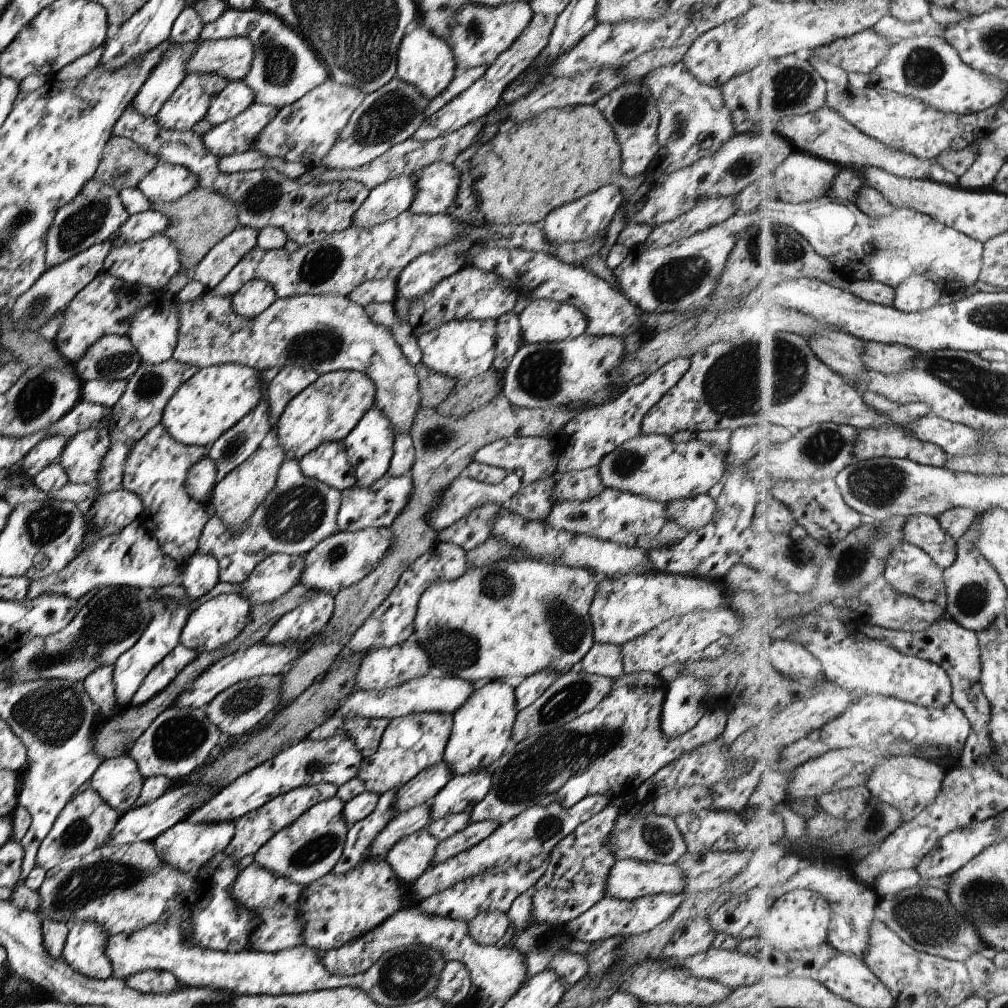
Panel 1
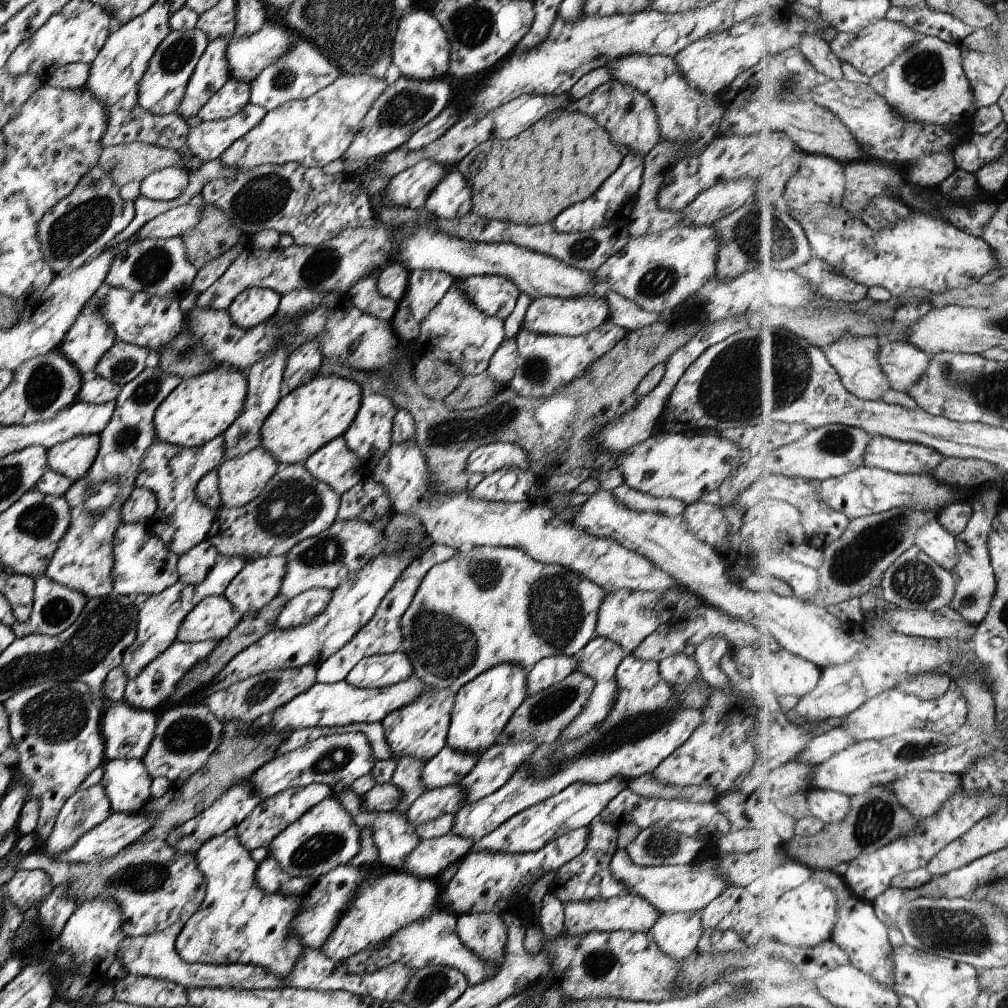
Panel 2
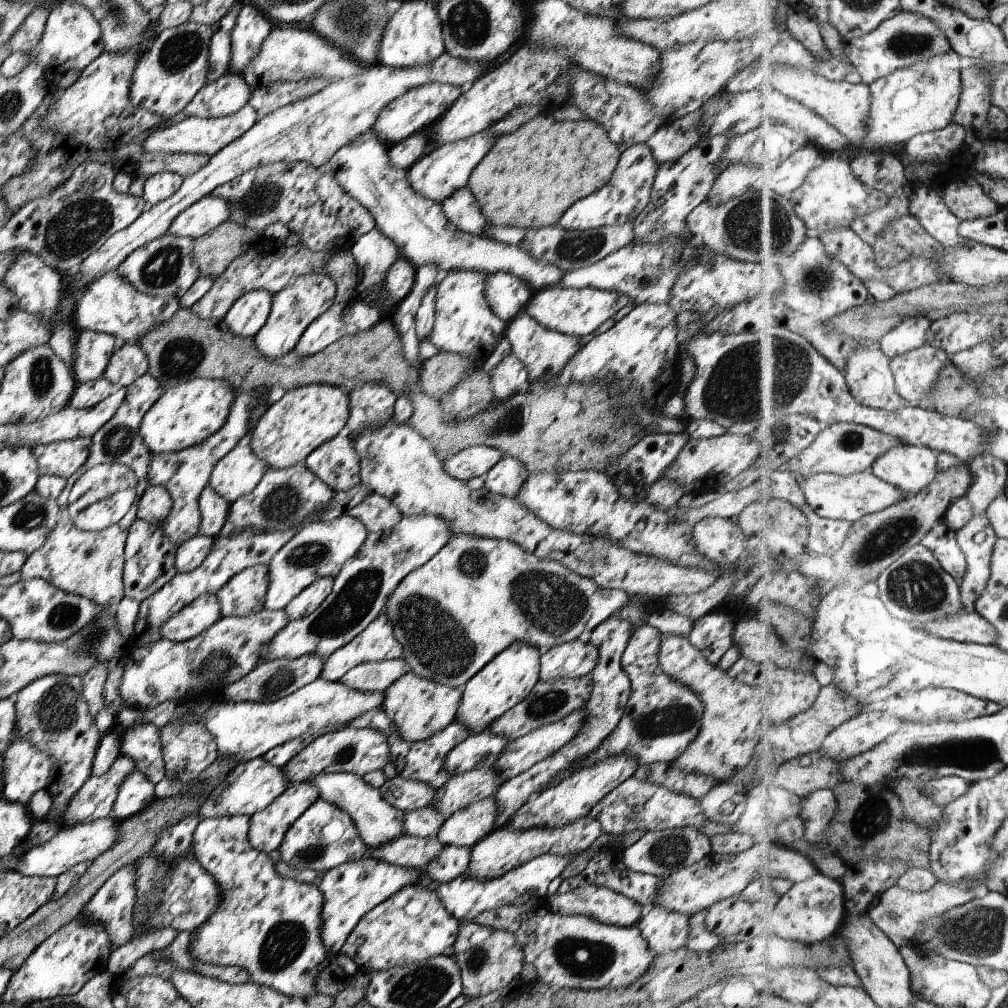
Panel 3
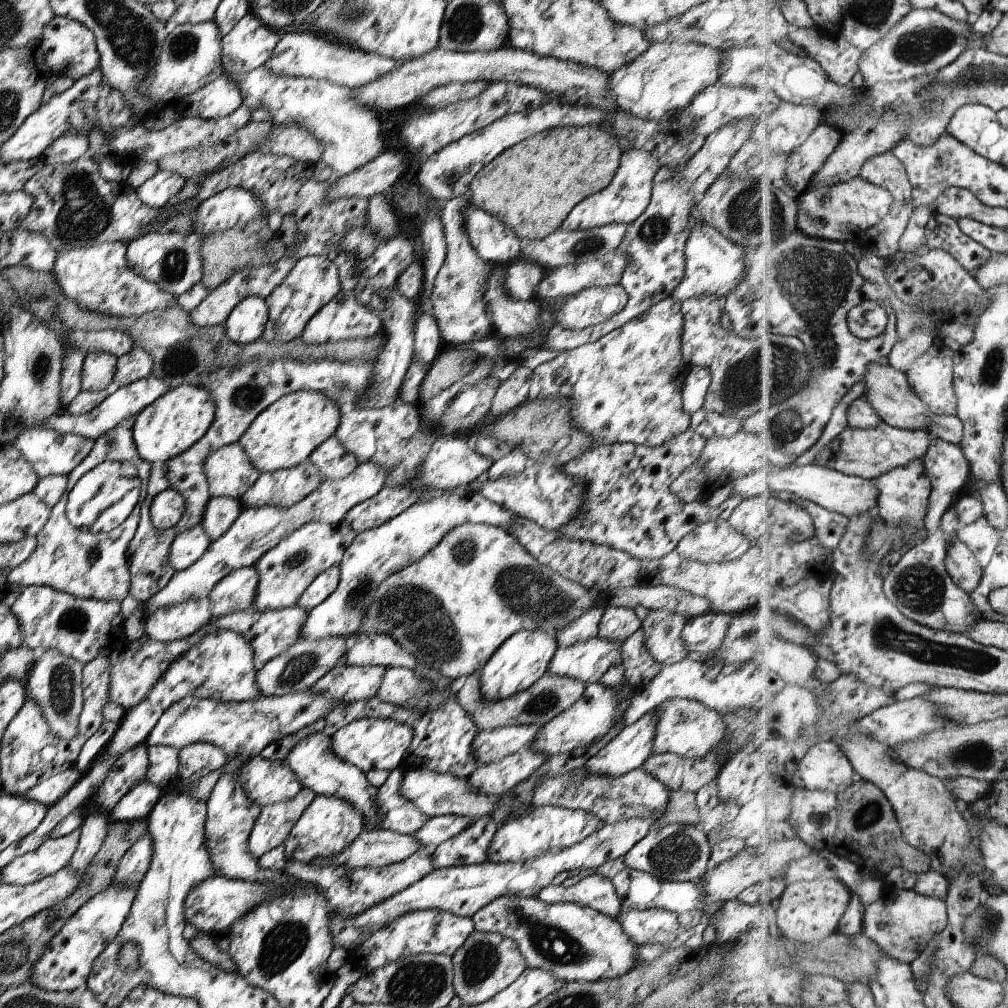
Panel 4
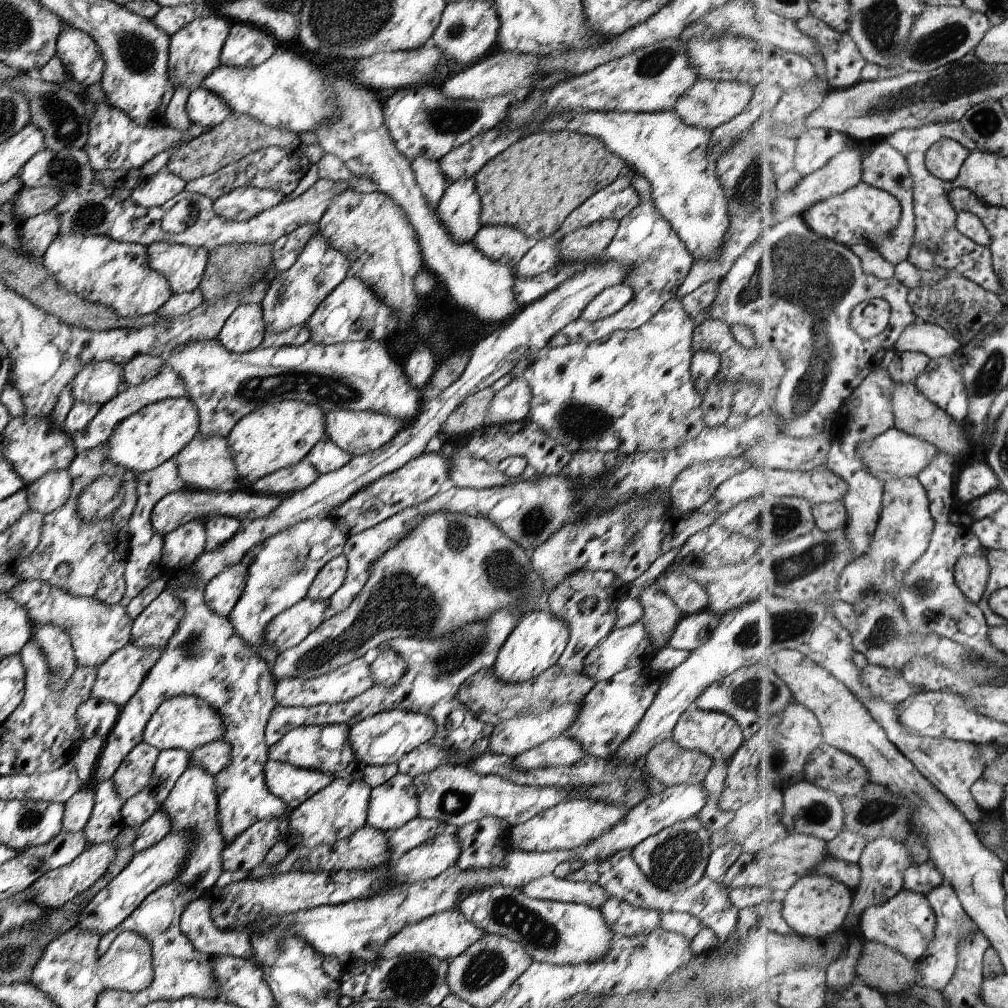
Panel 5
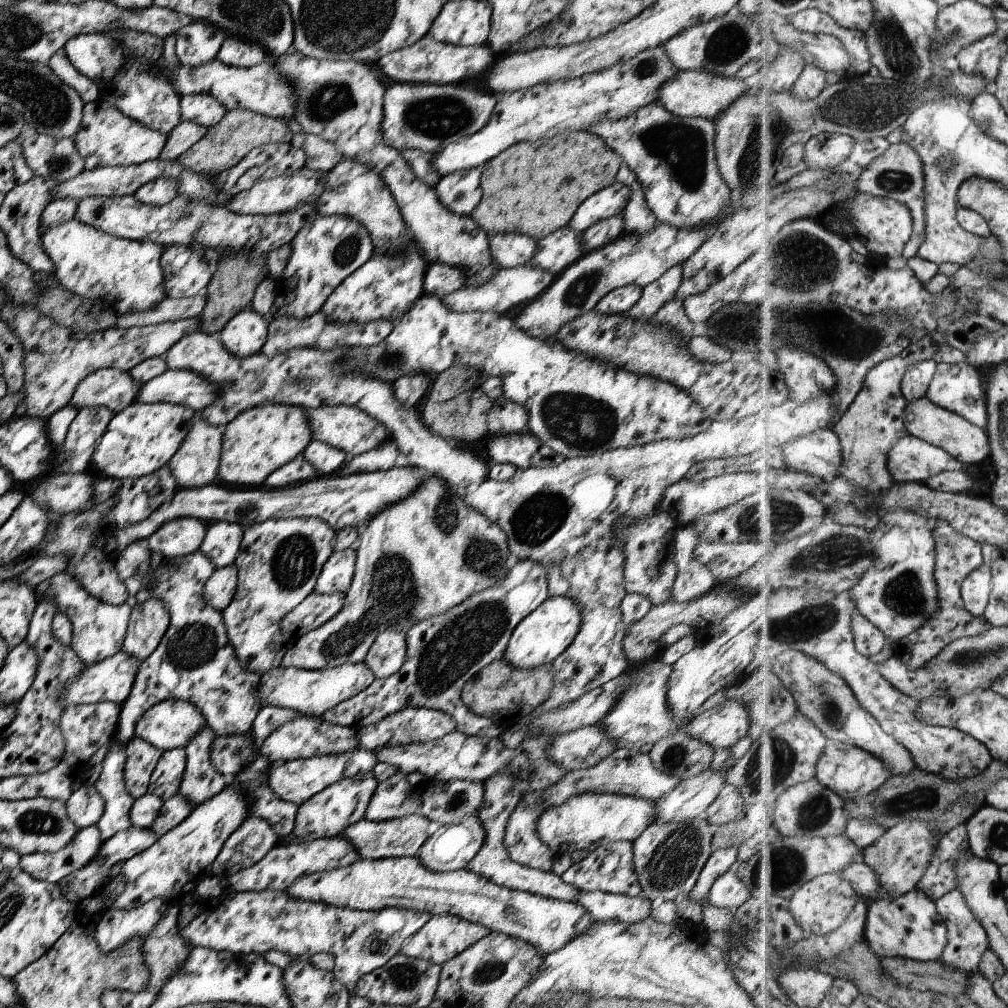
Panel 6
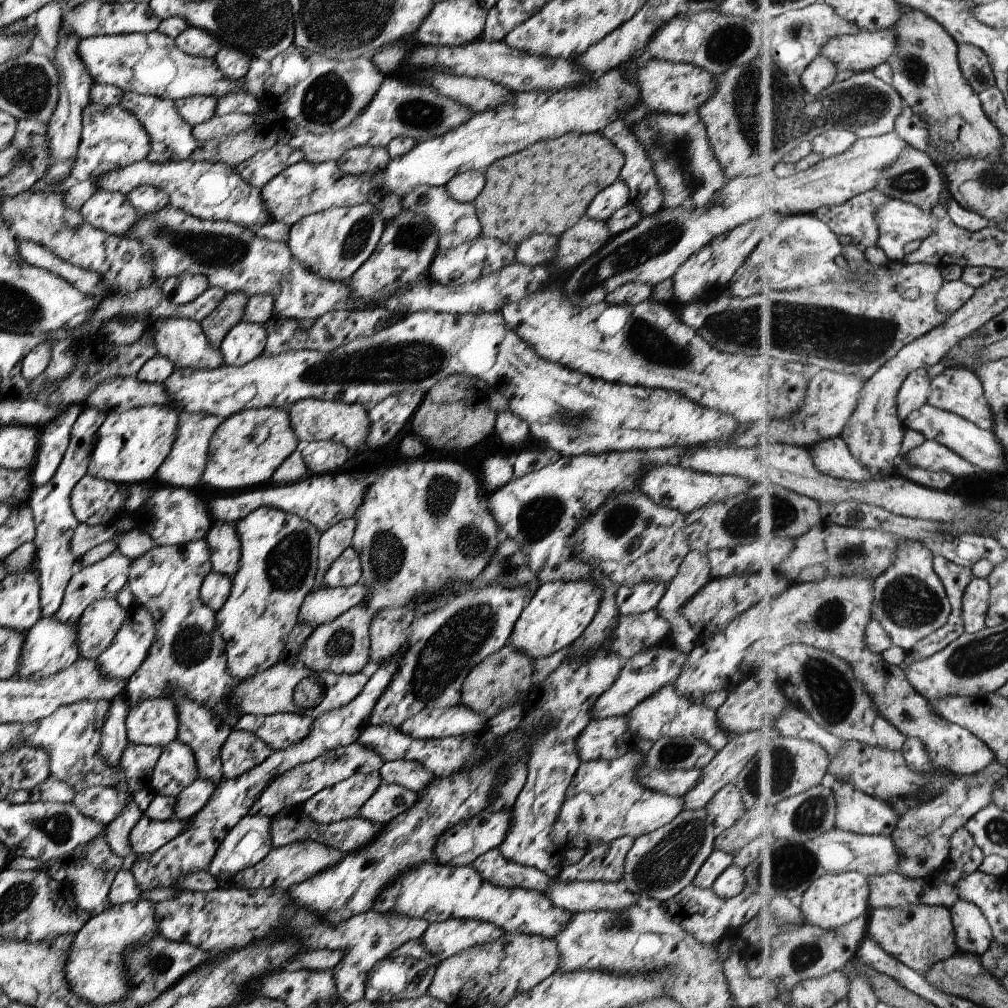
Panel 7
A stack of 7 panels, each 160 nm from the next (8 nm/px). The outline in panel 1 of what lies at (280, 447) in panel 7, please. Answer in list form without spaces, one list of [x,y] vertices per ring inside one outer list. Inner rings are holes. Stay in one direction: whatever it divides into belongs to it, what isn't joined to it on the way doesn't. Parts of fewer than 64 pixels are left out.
[[[329,371],[318,377],[301,393],[291,398],[285,405],[283,412],[275,422],[275,431],[278,445],[284,452],[284,458],[299,460],[310,450],[316,449],[321,443],[342,441],[350,430],[359,422],[359,419],[374,404],[375,381],[365,373],[359,371]]]

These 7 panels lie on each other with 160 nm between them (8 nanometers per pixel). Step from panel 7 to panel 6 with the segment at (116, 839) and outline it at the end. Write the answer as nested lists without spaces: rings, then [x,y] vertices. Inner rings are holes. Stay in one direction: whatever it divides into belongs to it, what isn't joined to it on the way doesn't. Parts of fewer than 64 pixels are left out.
[[[116,739],[106,744],[106,753],[101,761],[100,773],[94,782],[94,789],[103,801],[103,812],[94,824],[102,841],[113,836],[117,831],[131,826],[128,808],[133,799],[126,792],[122,777],[124,763],[124,746]]]

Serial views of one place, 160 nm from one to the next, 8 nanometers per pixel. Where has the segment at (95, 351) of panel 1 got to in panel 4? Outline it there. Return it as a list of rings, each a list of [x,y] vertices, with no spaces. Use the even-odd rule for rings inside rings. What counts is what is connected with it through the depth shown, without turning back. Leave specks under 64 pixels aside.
[[[133,347],[120,357],[116,357],[116,365],[110,385],[114,388],[128,385],[140,378],[145,378],[154,370],[154,360],[144,350]]]

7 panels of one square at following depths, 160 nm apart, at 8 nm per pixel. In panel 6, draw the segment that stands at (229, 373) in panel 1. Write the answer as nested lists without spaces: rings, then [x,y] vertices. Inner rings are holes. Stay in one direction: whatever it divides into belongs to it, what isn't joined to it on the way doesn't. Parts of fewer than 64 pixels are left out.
[[[135,403],[126,406],[109,419],[90,456],[88,470],[121,480],[155,472],[177,452],[196,416],[188,406],[171,403]]]

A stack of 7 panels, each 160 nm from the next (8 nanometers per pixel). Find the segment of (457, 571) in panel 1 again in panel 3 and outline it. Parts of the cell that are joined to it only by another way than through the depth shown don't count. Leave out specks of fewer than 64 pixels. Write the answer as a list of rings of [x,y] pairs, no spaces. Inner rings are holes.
[[[381,612],[353,640],[323,660],[319,677],[338,681],[345,671],[359,663],[396,659],[401,654],[402,646],[393,636],[392,624]]]

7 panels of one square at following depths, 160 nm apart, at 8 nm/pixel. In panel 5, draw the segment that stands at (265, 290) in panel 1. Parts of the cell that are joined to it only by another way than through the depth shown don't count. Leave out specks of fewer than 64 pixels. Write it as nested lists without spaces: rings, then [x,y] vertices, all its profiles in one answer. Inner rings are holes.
[[[243,303],[227,317],[216,338],[225,350],[244,353],[259,346],[264,333],[260,303]]]

